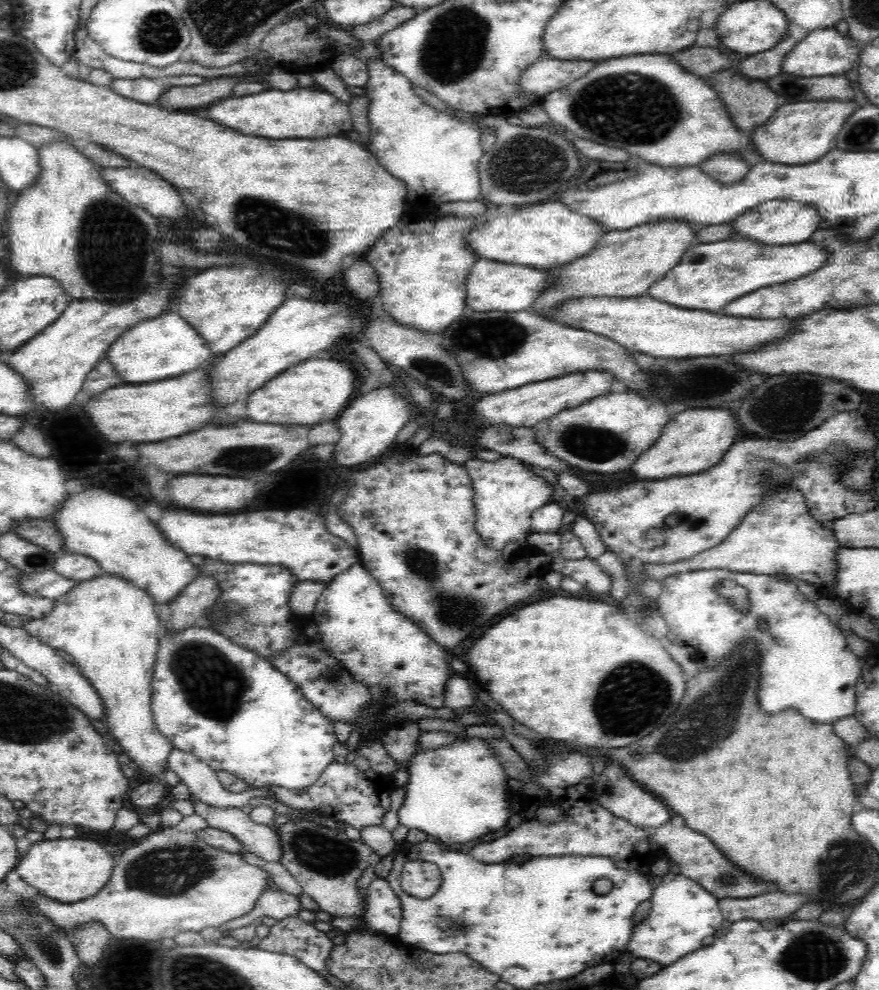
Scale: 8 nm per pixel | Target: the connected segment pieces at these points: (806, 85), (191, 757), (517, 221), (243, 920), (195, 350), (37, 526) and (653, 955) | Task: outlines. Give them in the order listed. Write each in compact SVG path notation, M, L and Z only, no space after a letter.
M786 74L772 76L765 81L782 103L797 103L808 100L830 100L830 98L853 98L854 90L846 75L806 77Z
M174 748L166 758L168 770L175 772L200 802L216 808L242 808L260 790L252 788L241 793L231 793L221 784L221 775L212 770L196 755Z
M539 202L533 206L528 206L528 208L522 208L522 210L514 210L510 218L492 218L492 220L488 220L488 224L484 223L484 226L478 226L477 229L474 229L467 238L471 252L477 254L480 259L508 265L554 269L578 260L578 254L592 252L590 246L596 246L599 241L598 238L602 238L608 232L610 230L598 234L598 230L594 230L594 222L586 222L586 218L582 218L582 214L574 214L574 212L566 210L566 206L562 206L560 202L546 202L546 204Z
M272 882L256 898L256 902L254 902L250 912L238 916L238 918L233 919L229 924L223 922L218 928L221 931L242 928L242 926L255 923L260 916L268 916L281 921L283 918L296 915L298 910L300 910L300 903L298 903L296 894L286 893Z
M164 314L156 320L148 320L148 322L140 322L134 328L130 328L128 332L124 332L112 346L109 346L108 360L114 364L116 372L120 374L120 378L128 384L144 384L144 382L156 382L158 380L166 380L192 372L198 369L204 362L211 358L211 352L205 345L205 340L199 336L194 330L190 330L188 322L182 322L182 318L178 318L178 314Z
M35 518L28 519L28 521L18 526L10 526L9 533L14 533L19 538L45 548L46 550L51 550L57 554L61 553L63 539L55 530L53 524L48 521L36 521Z
M668 872L657 887L653 888L650 913L634 924L626 952L633 959L646 959L662 966L673 962L702 947L702 940L712 936L724 922L717 898L704 890L697 882L684 875Z

